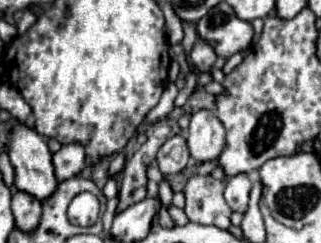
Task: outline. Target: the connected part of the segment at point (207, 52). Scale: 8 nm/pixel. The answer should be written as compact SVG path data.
M196 40L192 52L190 52L190 60L196 64L196 68L200 70L198 76L198 84L206 84L212 80L210 76L210 68L216 62L216 52L214 48L210 48L210 44L206 44L206 40Z

